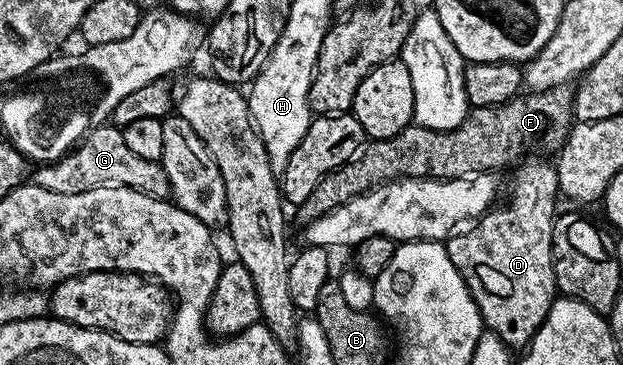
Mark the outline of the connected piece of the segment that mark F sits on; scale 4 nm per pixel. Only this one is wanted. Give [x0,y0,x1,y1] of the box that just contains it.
[299,84,574,223]

